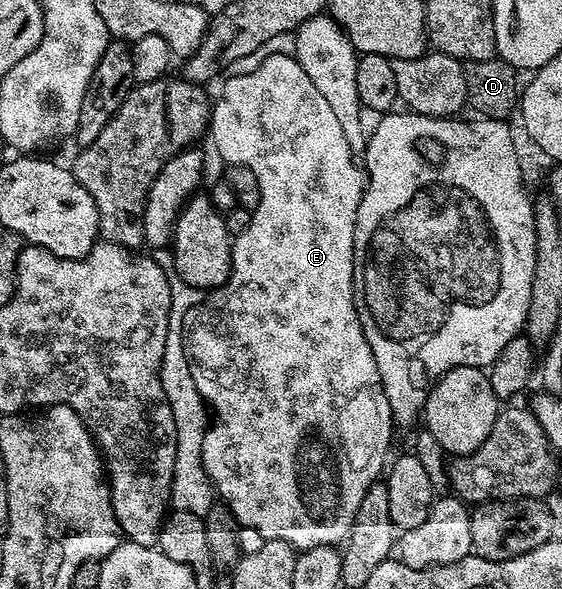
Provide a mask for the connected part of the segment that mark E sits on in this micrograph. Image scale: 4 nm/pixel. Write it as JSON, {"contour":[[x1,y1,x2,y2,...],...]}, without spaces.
{"contour":[[271,53,263,56,254,70,227,76,222,83,222,94,218,101,216,97,210,111,208,137,214,140,214,149,226,160,227,166,243,165,256,175,260,183,260,203,252,210,248,227,233,238,230,277,221,289,211,289,203,296,189,318,188,332,184,337,192,379,196,379,196,389,212,410,202,448,204,471,214,484,214,492,221,504,230,508,239,526,243,530,255,529,262,541,283,541,295,551,321,545,338,547,350,538,368,487,375,485,387,468,386,456,390,453,390,440,396,430,394,412,376,367,376,355,372,355,372,347,368,347,368,339,364,339,364,327,360,327,354,302,354,228,364,188,364,173,359,162,358,165,354,162,357,161,356,154,351,151,348,139,344,139,344,127,340,127,330,104,320,91,316,91,297,57,289,53]]}

